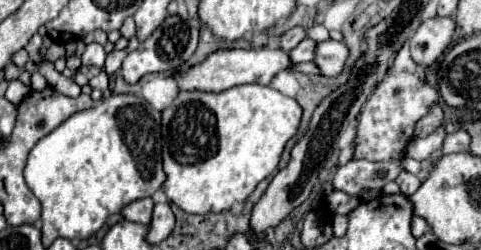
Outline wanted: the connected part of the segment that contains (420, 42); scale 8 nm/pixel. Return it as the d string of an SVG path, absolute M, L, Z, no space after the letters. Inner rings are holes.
M431 17L421 23L417 33L411 37L411 57L417 63L431 65L437 61L453 39L457 23L453 17Z

